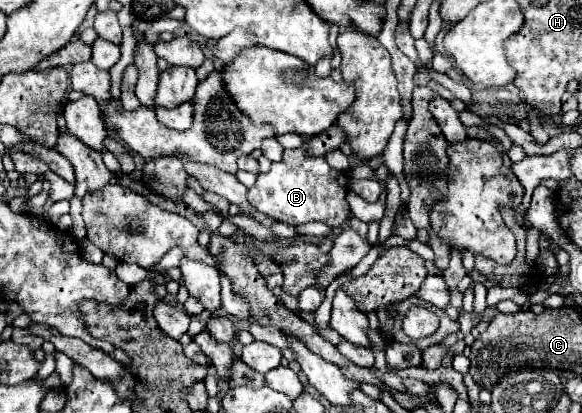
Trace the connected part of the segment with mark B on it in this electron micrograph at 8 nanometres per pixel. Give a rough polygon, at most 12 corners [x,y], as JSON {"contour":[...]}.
{"contour":[[309,140],[259,174],[249,204],[291,226],[349,218],[349,178]]}

